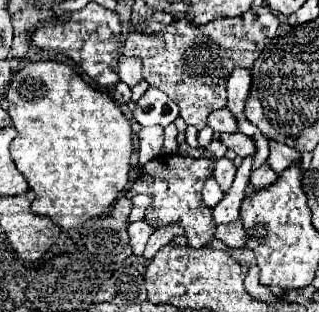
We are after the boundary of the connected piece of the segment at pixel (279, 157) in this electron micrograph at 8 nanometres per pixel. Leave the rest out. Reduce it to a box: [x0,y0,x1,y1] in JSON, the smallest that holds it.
[269,142,301,176]

